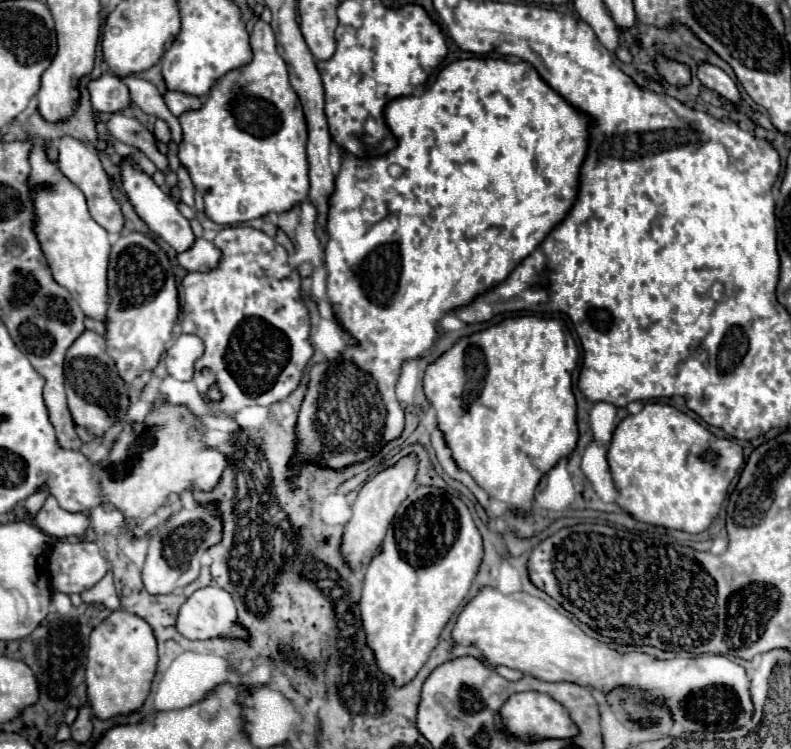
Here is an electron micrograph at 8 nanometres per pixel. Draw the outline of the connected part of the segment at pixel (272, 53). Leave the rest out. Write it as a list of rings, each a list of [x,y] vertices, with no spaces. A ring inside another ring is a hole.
[[[258,20],[250,32],[250,44],[254,50],[252,62],[220,78],[220,82],[216,82],[216,86],[204,98],[204,106],[200,110],[186,112],[178,118],[184,134],[180,142],[180,162],[204,198],[206,216],[222,226],[262,218],[270,212],[282,214],[308,198],[306,122],[300,100],[288,82],[286,62],[276,50],[270,24]],[[254,84],[266,84],[266,98],[254,96]]]

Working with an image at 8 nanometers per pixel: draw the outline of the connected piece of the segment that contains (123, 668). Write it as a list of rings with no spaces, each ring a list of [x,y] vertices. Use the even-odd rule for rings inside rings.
[[[124,610],[112,612],[96,630],[92,630],[88,650],[86,686],[92,714],[100,720],[108,720],[138,712],[150,692],[150,682],[156,672],[156,658],[156,638],[152,638],[152,628],[134,614]]]

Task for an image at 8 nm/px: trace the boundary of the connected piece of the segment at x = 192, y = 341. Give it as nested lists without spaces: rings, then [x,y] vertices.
[[[180,334],[166,352],[166,368],[176,380],[192,380],[194,364],[204,354],[204,342],[194,334]]]

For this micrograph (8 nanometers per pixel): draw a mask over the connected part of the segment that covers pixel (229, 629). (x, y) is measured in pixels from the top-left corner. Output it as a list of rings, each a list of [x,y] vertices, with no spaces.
[[[208,586],[208,588],[196,590],[180,608],[176,626],[178,626],[180,634],[190,640],[210,640],[214,636],[216,638],[238,638],[244,642],[250,640],[248,628],[238,622],[238,614],[236,614],[236,606],[234,606],[232,596],[218,586]]]

